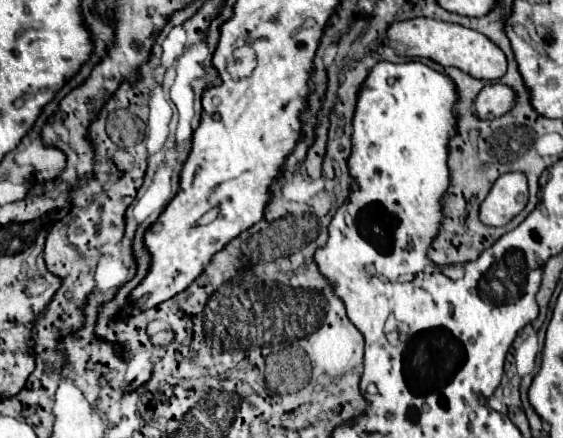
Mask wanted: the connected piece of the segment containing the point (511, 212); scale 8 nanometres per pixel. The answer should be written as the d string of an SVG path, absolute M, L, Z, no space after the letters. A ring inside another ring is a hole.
M520 172L500 176L484 202L480 204L480 220L486 226L504 226L522 212L528 202L528 184Z

